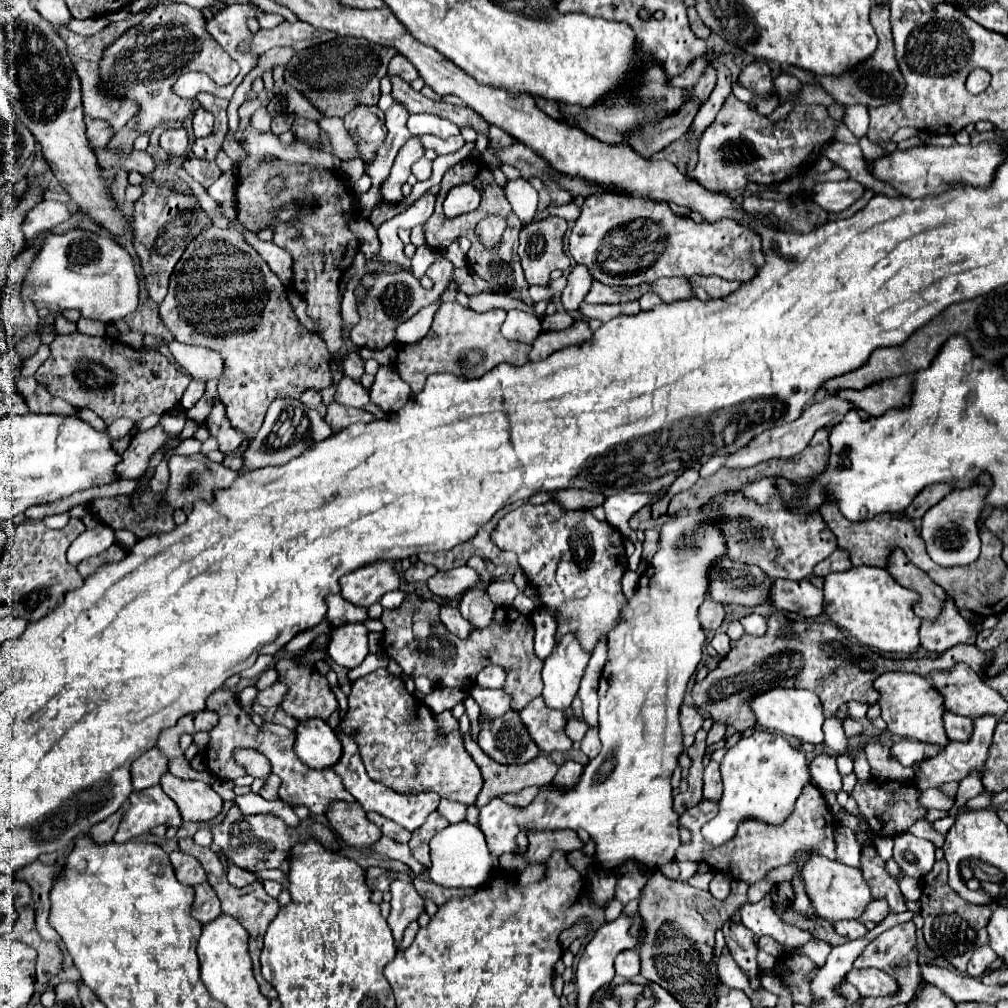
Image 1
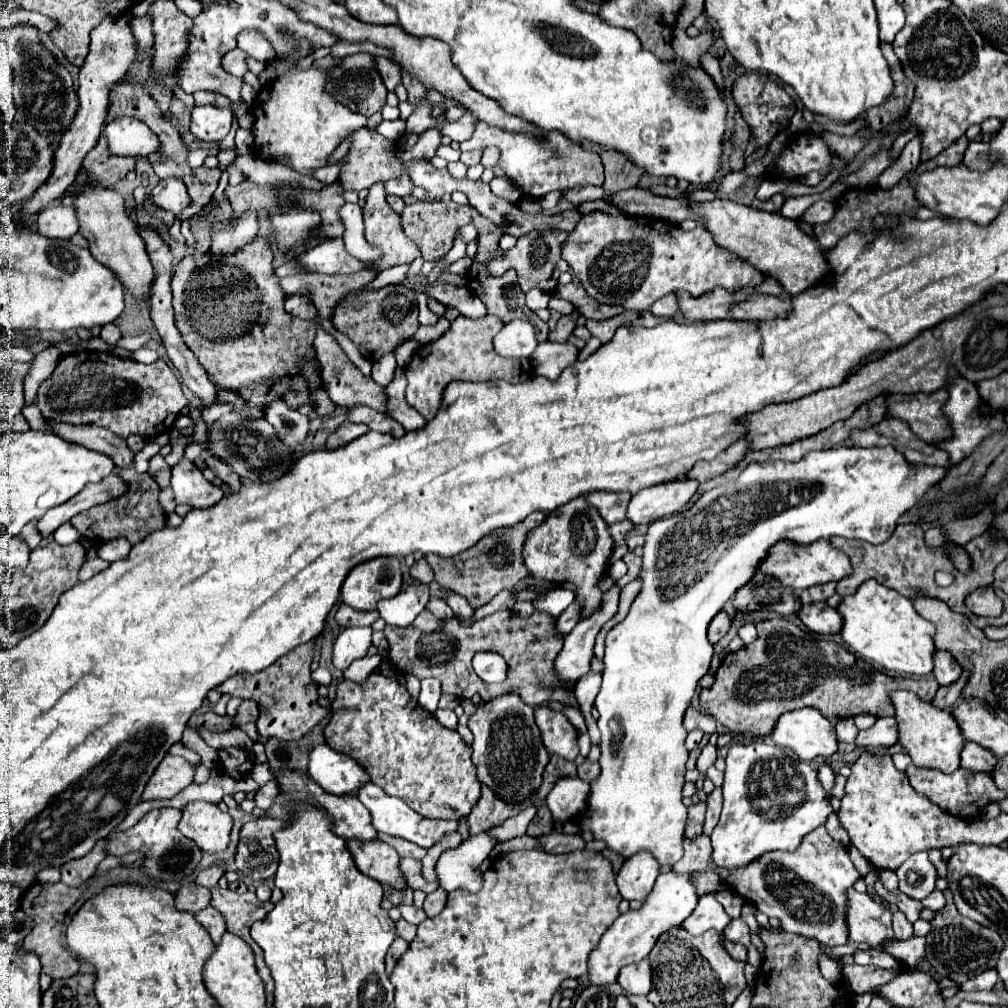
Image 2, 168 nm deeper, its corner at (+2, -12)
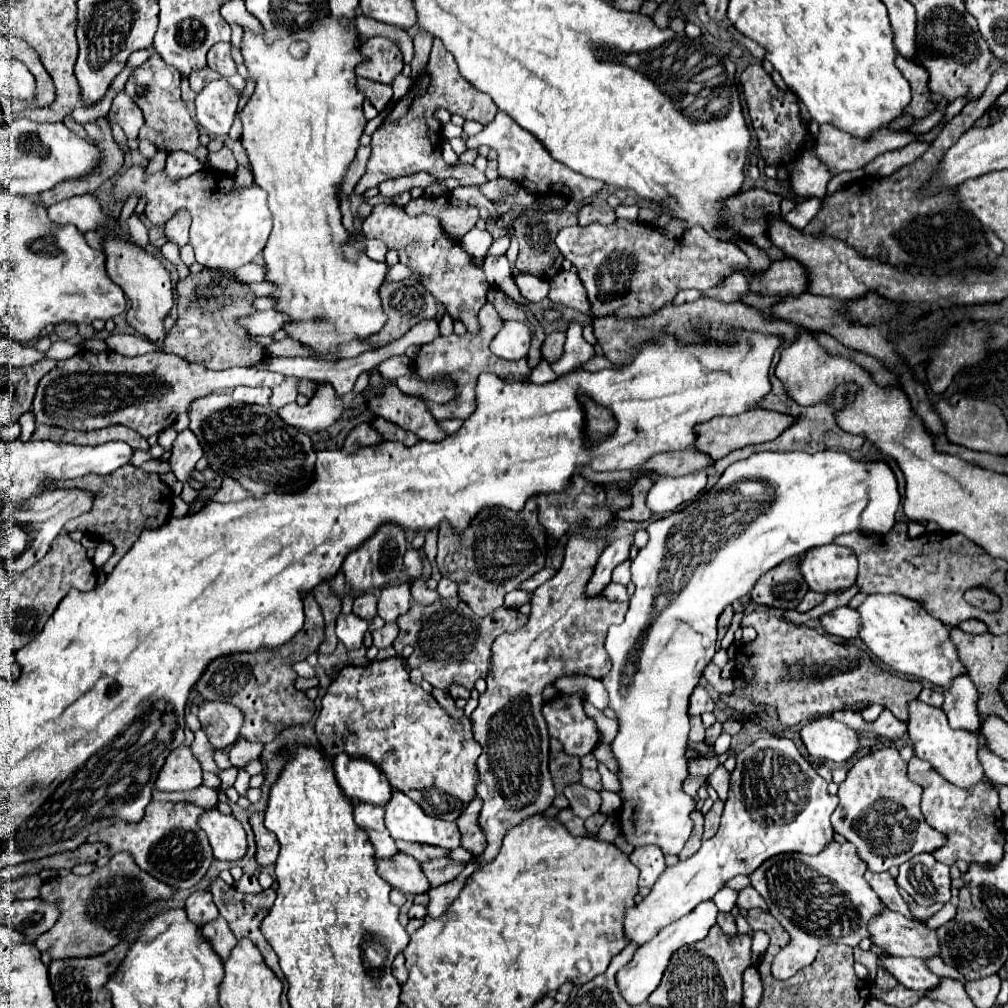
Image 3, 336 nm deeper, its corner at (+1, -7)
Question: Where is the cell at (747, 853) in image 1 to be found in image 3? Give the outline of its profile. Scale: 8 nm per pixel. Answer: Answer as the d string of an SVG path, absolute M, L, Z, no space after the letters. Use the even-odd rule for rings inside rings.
M833 841L819 855L783 853L771 857L751 875L751 885L791 937L789 945L771 963L771 975L775 979L793 977L799 969L813 963L817 951L825 945L841 943L857 947L861 939L869 937L867 925L885 905L865 881L865 871L867 865L857 857L851 843L841 845Z

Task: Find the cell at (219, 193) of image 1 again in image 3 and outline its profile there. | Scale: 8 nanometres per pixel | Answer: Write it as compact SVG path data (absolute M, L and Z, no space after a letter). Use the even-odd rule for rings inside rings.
M175 151L175 153L167 153L167 167L165 173L171 179L181 179L187 177L195 171L201 171L201 161L197 161L197 157L193 157L191 153L185 151Z

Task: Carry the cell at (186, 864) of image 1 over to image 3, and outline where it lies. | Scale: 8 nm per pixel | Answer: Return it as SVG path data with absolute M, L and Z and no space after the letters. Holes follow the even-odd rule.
M197 891L193 893L189 899L187 899L187 905L185 905L185 911L189 915L189 919L197 925L205 925L213 919L219 917L219 911L215 909L215 903L211 899L211 893L207 891Z

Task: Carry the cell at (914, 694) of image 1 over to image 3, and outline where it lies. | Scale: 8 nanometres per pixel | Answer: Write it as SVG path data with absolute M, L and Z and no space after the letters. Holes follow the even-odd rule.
M921 701L909 703L909 737L913 741L915 755L923 761L929 761L937 773L941 773L949 783L969 789L983 781L983 767L977 757L979 741L973 733L965 731L953 731L947 723L945 711L939 707L925 705Z

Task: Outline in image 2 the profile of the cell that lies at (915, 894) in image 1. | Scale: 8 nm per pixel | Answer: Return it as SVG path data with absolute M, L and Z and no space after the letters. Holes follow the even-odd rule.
M878 870L878 874L880 874L880 880L882 880L886 890L898 892L898 878L896 878L894 870Z

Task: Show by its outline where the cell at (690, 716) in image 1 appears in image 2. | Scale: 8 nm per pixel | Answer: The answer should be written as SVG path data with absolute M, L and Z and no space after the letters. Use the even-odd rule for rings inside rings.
M690 706L686 710L686 714L684 714L684 728L688 732L702 730L704 734L712 734L712 732L716 732L716 722L708 714L702 714L700 710L696 710L696 708Z

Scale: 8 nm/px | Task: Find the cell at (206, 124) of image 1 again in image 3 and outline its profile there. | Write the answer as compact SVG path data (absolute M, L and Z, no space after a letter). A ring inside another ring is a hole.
M225 79L209 83L195 99L197 121L211 137L227 137L235 113L237 113L239 93Z

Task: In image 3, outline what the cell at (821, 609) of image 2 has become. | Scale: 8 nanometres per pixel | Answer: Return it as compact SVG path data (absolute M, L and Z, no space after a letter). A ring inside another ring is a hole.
M839 607L827 615L821 617L821 625L829 635L841 637L841 639L857 639L861 629L861 617L857 609L851 607Z

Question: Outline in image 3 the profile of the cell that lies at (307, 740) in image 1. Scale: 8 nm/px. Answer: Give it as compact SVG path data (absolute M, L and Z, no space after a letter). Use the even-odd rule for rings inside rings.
M339 753L337 757L333 757L333 767L339 787L353 801L381 807L389 803L393 787L373 763L359 757L349 757L347 753Z

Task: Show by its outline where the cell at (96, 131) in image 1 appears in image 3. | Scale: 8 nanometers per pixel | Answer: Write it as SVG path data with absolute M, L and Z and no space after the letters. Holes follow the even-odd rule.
M119 91L113 97L111 109L109 109L109 119L117 121L117 125L123 129L127 139L137 139L139 129L143 125L141 109L137 107L137 103L125 91Z

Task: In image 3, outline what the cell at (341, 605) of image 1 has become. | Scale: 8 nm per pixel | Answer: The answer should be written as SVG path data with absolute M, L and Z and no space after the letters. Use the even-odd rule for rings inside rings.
M361 593L353 603L353 613L371 621L375 617L375 593Z

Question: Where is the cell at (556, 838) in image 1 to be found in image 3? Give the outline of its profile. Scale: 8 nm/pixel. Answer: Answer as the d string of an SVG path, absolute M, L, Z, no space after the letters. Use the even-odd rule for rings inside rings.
M595 813L595 815L591 815L587 821L585 821L585 827L587 827L587 831L589 833L597 833L599 831L599 827L605 823L605 819L607 819L607 815L605 813Z

